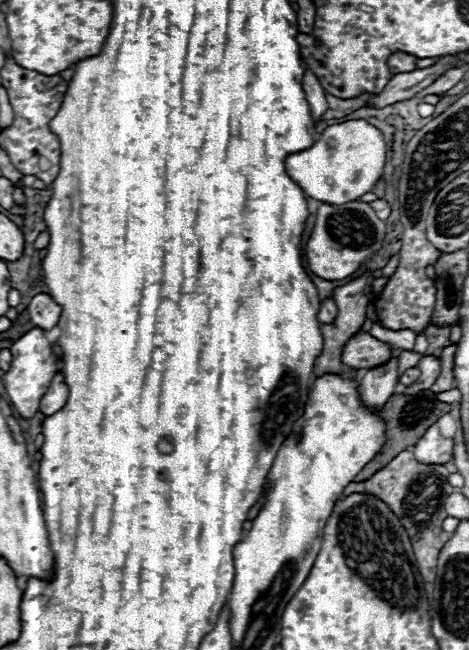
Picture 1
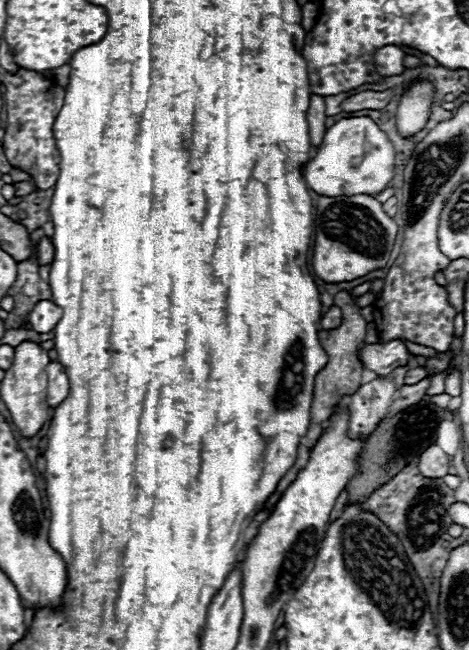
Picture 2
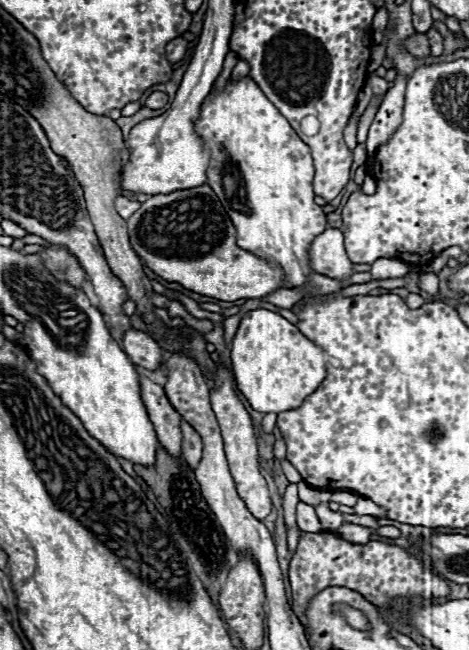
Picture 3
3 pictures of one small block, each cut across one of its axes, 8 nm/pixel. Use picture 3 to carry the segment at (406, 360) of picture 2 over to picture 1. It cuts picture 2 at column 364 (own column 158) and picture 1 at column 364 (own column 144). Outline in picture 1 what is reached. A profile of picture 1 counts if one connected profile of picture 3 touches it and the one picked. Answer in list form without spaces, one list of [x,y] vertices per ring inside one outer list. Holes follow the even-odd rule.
[[[366,332],[352,336],[344,346],[342,354],[342,362],[358,370],[376,368],[380,364],[386,364],[390,358],[392,358],[392,348],[386,342],[380,342]]]

